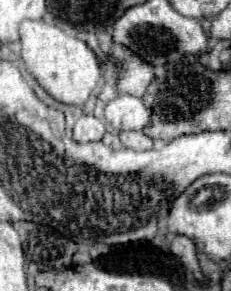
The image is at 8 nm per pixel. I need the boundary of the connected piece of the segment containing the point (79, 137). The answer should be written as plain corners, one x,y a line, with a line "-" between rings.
84,115
76,121
74,125
74,139
78,143
88,143
88,141
100,141
104,137
104,123
94,117
94,115

